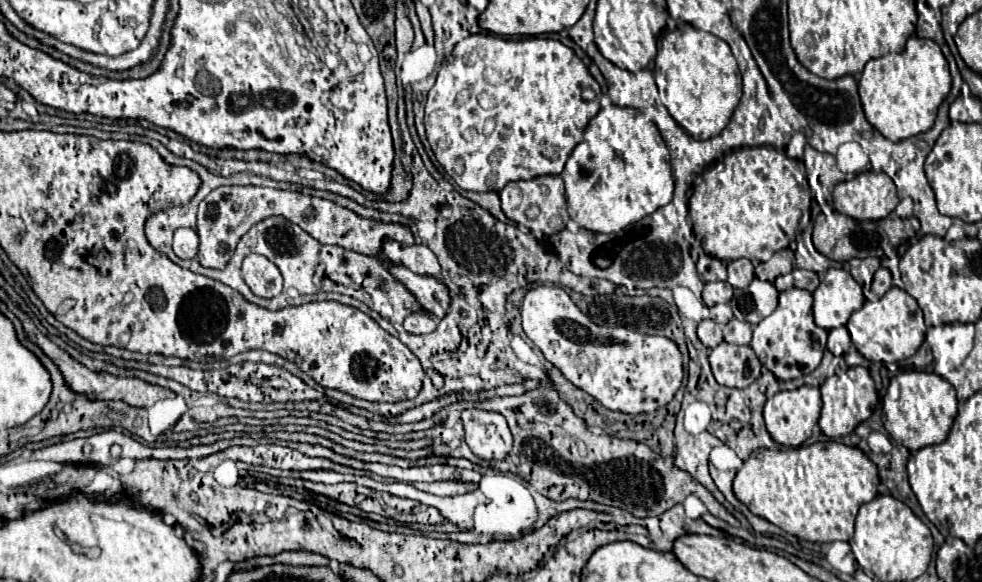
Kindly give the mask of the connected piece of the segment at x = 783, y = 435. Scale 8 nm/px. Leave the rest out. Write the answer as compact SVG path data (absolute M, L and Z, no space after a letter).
M800 386L796 390L784 390L778 392L774 398L770 398L764 406L764 420L770 436L784 446L802 446L810 434L812 428L816 426L822 410L822 400L820 400L820 390L812 386Z

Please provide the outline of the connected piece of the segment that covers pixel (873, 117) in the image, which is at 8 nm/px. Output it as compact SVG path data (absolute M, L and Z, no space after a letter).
M912 36L904 50L898 54L886 54L866 64L858 94L866 120L888 140L898 142L932 128L938 106L950 92L948 62L934 40Z

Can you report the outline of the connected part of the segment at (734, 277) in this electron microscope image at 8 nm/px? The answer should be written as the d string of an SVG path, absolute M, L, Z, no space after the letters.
M740 258L728 262L728 284L734 288L748 288L748 284L754 280L754 266L750 260Z

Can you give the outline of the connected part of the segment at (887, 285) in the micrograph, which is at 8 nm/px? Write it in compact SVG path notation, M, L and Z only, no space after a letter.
M878 268L878 270L874 272L874 280L872 280L871 287L872 292L882 298L882 296L892 288L892 274L890 274L890 270Z

